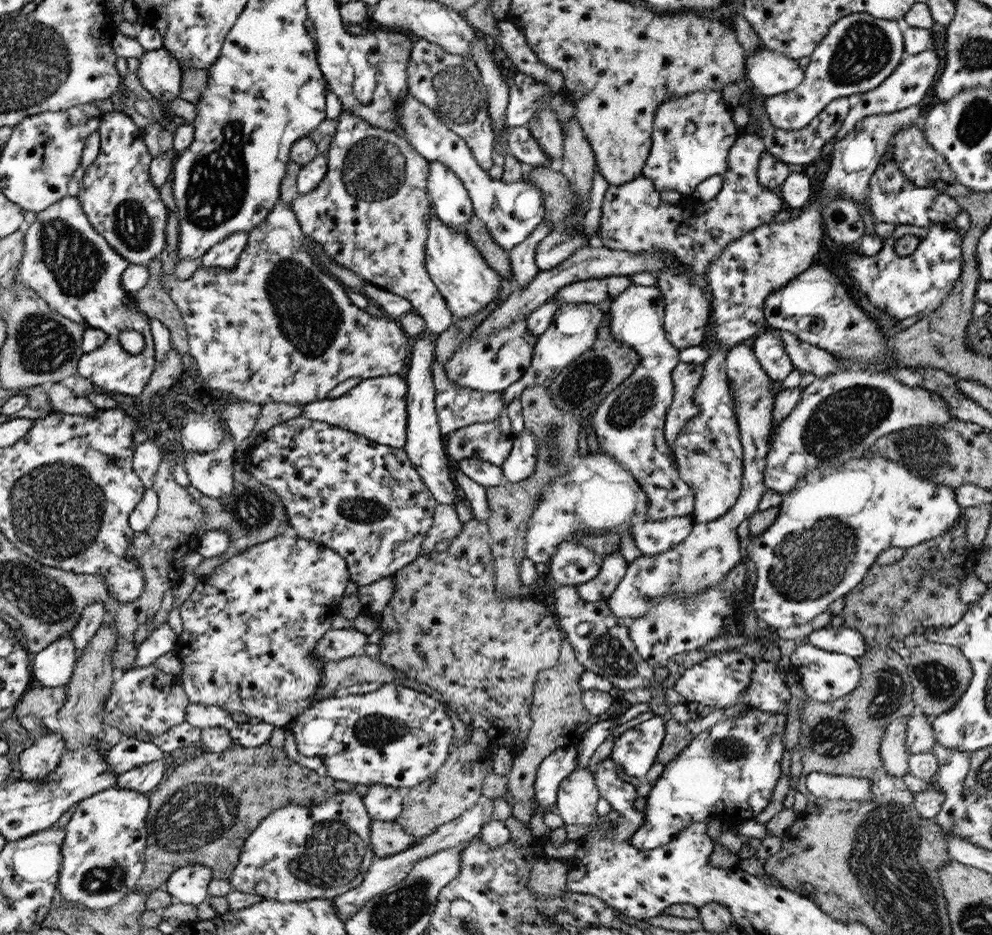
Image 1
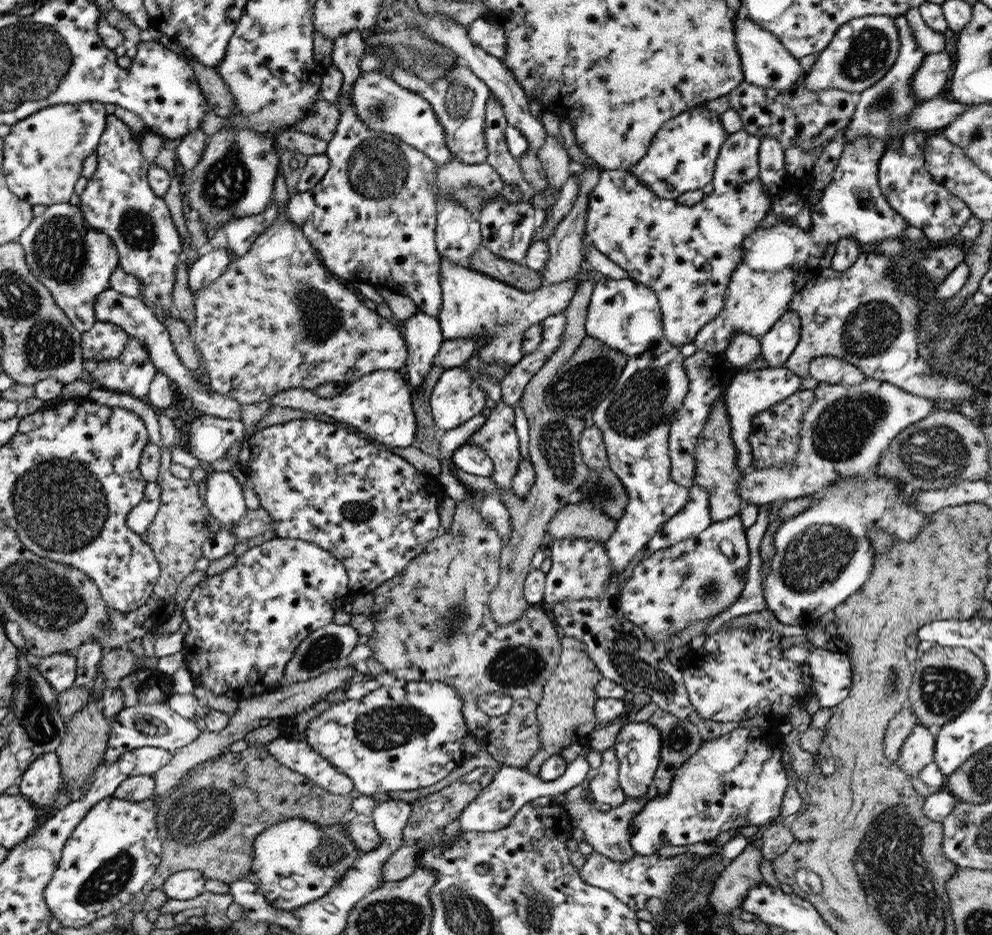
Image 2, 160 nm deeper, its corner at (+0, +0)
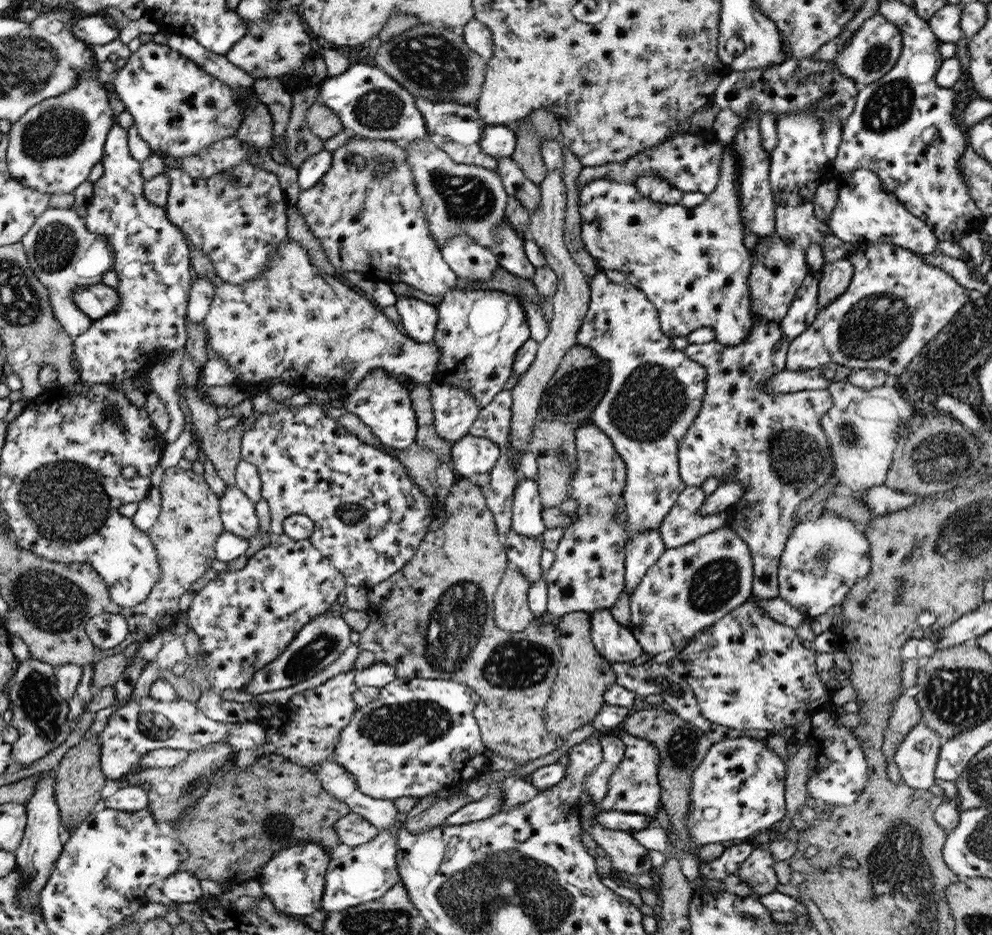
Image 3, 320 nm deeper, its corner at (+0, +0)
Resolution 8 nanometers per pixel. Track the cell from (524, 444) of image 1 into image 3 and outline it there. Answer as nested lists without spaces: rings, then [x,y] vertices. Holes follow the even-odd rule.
[[[522,477],[513,492],[511,529],[520,536],[541,538],[547,528],[541,517],[541,496],[537,482]]]

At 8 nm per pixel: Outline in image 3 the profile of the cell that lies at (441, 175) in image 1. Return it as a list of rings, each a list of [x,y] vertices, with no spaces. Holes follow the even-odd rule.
[[[467,234],[448,238],[444,249],[440,250],[451,269],[460,278],[470,282],[474,280],[488,282],[499,267],[496,255],[492,254],[490,249],[474,243],[474,238],[470,238]]]

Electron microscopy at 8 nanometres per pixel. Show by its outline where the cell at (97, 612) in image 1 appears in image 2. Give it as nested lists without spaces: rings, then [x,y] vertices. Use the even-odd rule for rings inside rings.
[[[87,640],[81,644],[78,650],[75,650],[76,656],[76,678],[75,686],[89,687],[99,674],[99,663],[101,662],[102,647],[97,640]]]

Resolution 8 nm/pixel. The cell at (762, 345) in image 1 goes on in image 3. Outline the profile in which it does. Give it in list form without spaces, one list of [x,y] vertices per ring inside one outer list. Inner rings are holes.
[[[818,272],[808,273],[798,287],[790,310],[780,319],[781,331],[788,342],[799,337],[817,317],[818,306]]]

